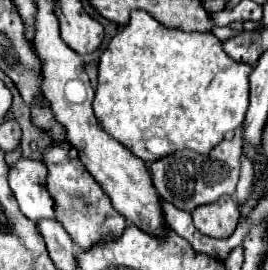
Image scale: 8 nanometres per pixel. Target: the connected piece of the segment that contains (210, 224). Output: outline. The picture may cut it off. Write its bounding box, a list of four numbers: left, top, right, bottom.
[191,196,239,238]

